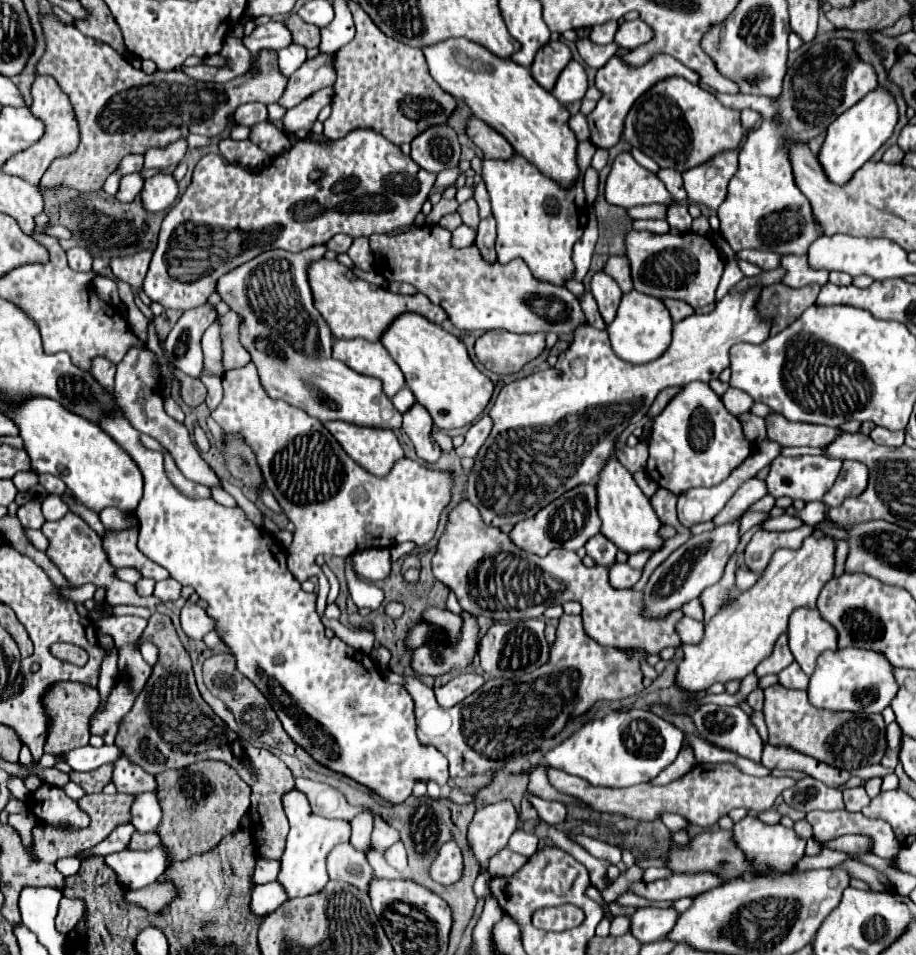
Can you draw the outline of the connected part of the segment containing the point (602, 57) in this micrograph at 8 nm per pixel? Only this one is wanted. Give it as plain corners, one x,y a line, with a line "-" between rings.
576,40
576,48
578,48
578,54
582,56
582,60
590,68
602,68
618,52
618,44
614,44
614,42
610,42
606,46
598,46
592,40

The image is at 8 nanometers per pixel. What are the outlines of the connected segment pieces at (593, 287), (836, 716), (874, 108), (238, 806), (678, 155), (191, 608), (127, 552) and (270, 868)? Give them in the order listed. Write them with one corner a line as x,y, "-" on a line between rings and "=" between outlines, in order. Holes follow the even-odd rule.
596,272
590,280
590,292
598,302
604,322
610,324
616,316
622,290
618,288
618,284
614,284
614,280
610,280
610,276
606,276
606,272
=
774,684
764,690
764,720
768,726
770,744
792,746
806,756
848,772
870,764
880,764
888,748
882,714
862,716
862,712
818,710
808,702
804,690
784,688
782,684
=
878,86
874,92
868,92
858,104
854,104
854,108
846,110
842,116
834,120
834,124
828,126
828,134
818,156
826,176
836,184
846,184
852,178
852,174
864,162
868,162
874,156
874,152
894,134
896,124
898,124
898,106
890,90
=
204,760
182,770
166,770
156,776
158,802
162,806
162,822
158,834
174,856
174,860
186,860
194,854
204,854
220,844
224,836
242,830
242,816
250,808
250,786
238,778
238,772
220,760
-
196,776
202,778
202,794
196,798
192,790
-
186,778
190,784
184,784
=
666,78
634,102
634,108
630,108
626,116
622,142
642,150
660,168
684,172
706,162
716,152
736,148
742,134
738,110
722,106
712,92
698,84
690,84
682,78
=
190,600
184,604
180,612
180,622
182,622
182,630
190,640
202,640
208,632
214,630
214,620
206,614
206,610
192,604
=
124,530
124,532
106,532
104,536
104,550
110,558
110,562
116,566
116,568
122,568
122,566
134,566
142,572
142,576
146,578
152,578
152,580
164,580
168,578
170,574
154,564
152,560
148,560
136,546
136,536
138,536
138,530
=
258,860
256,872
254,872
254,884
274,882
278,878
278,864
280,862
276,862
276,860

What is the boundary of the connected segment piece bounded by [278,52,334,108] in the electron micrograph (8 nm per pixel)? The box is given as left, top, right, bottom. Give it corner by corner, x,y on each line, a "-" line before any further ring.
320,52
314,58
308,58
290,76
288,86
278,104
282,104
284,108
292,108
294,104
300,104
306,96
332,84
334,84
334,54

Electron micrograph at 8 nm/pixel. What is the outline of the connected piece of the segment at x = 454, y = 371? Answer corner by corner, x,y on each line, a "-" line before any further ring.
402,314
380,340
392,360
402,368
406,386
412,390
440,430
454,430
472,424
490,402
494,384
470,360
464,342
442,326
428,322
420,314

